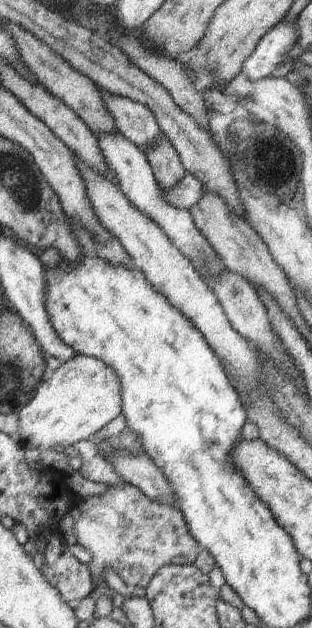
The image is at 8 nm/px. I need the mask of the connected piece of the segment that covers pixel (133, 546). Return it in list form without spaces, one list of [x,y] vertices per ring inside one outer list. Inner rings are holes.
[[[129,483],[121,486],[108,486],[110,488],[103,496],[84,498],[79,520],[69,522],[77,536],[77,544],[86,548],[92,554],[92,559],[87,566],[90,568],[93,584],[105,584],[103,570],[111,568],[130,588],[135,586],[146,588],[153,574],[163,565],[194,564],[195,558],[204,548],[191,536],[183,513],[177,507],[151,500],[144,495],[144,492]]]

